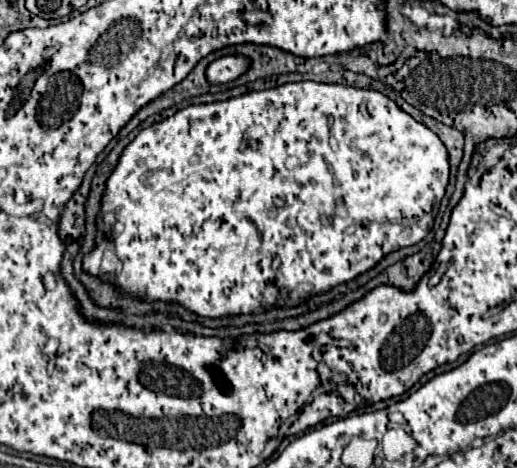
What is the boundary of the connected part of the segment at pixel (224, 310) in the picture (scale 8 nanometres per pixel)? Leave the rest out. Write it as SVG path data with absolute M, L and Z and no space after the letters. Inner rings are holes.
M288 82L270 90L242 94L224 102L192 104L178 110L174 116L168 116L140 130L140 134L122 150L100 198L100 220L96 218L98 234L94 240L96 246L88 254L84 254L82 270L118 286L118 290L130 298L140 298L144 302L160 300L166 304L178 304L202 318L260 314L264 312L264 290L268 282L274 282L280 294L290 294L298 286L310 284L310 296L318 296L338 284L346 284L362 276L394 250L418 244L434 226L434 214L438 212L438 206L444 198L448 180L450 158L444 142L430 128L416 122L410 114L400 110L394 100L378 90L320 82ZM336 196L342 196L342 202L348 210L346 218L340 218L336 214L336 208L341 203L341 199ZM274 258L280 260L278 268L272 268Z

